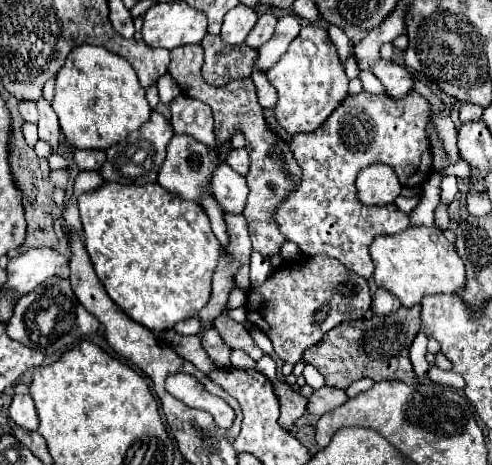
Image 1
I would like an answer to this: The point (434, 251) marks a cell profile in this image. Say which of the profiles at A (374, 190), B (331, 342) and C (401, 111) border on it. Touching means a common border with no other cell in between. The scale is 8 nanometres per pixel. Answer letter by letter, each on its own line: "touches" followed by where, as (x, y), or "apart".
A: apart
B: touches (409, 307)
C: touches (373, 241)

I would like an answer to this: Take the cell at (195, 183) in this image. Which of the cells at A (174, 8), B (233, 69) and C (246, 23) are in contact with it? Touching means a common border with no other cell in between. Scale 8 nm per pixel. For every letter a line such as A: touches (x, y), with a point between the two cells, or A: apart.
A: apart
B: apart
C: apart

